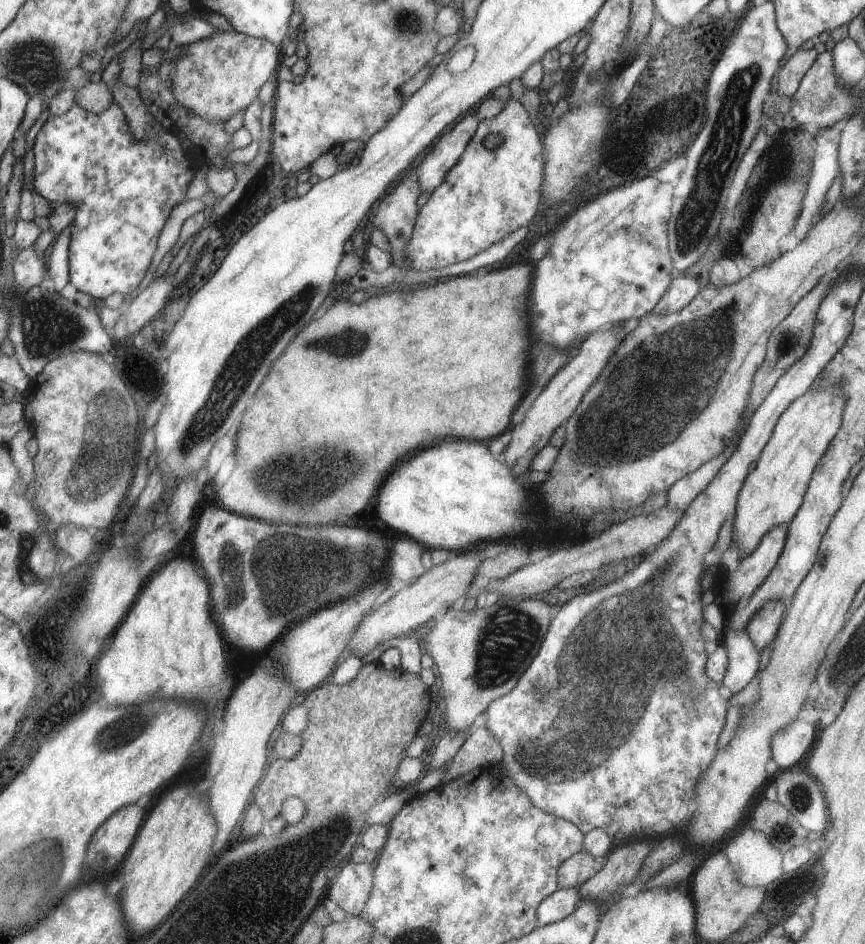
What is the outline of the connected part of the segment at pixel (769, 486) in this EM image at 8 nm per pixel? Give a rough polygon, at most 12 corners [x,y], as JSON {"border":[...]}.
{"border":[[841,387],[780,415],[737,496],[740,560],[802,506],[844,412]]}

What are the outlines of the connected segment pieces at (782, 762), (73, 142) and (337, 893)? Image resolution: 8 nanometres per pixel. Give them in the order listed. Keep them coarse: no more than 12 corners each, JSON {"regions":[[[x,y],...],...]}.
{"regions":[[[796,719],[772,737],[780,771],[808,754],[814,724]],[[118,103],[48,115],[37,190],[74,201],[69,282],[102,304],[146,276],[200,169]],[[370,863],[336,870],[328,897],[348,915],[371,898]]]}

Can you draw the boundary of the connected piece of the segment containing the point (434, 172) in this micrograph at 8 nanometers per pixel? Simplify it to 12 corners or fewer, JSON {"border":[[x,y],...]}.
{"border":[[464,115],[418,166],[434,192],[457,164],[481,120]]}

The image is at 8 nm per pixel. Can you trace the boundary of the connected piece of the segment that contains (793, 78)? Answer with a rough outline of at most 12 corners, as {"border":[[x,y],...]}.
{"border":[[798,49],[782,66],[777,94],[791,97],[818,55]]}

